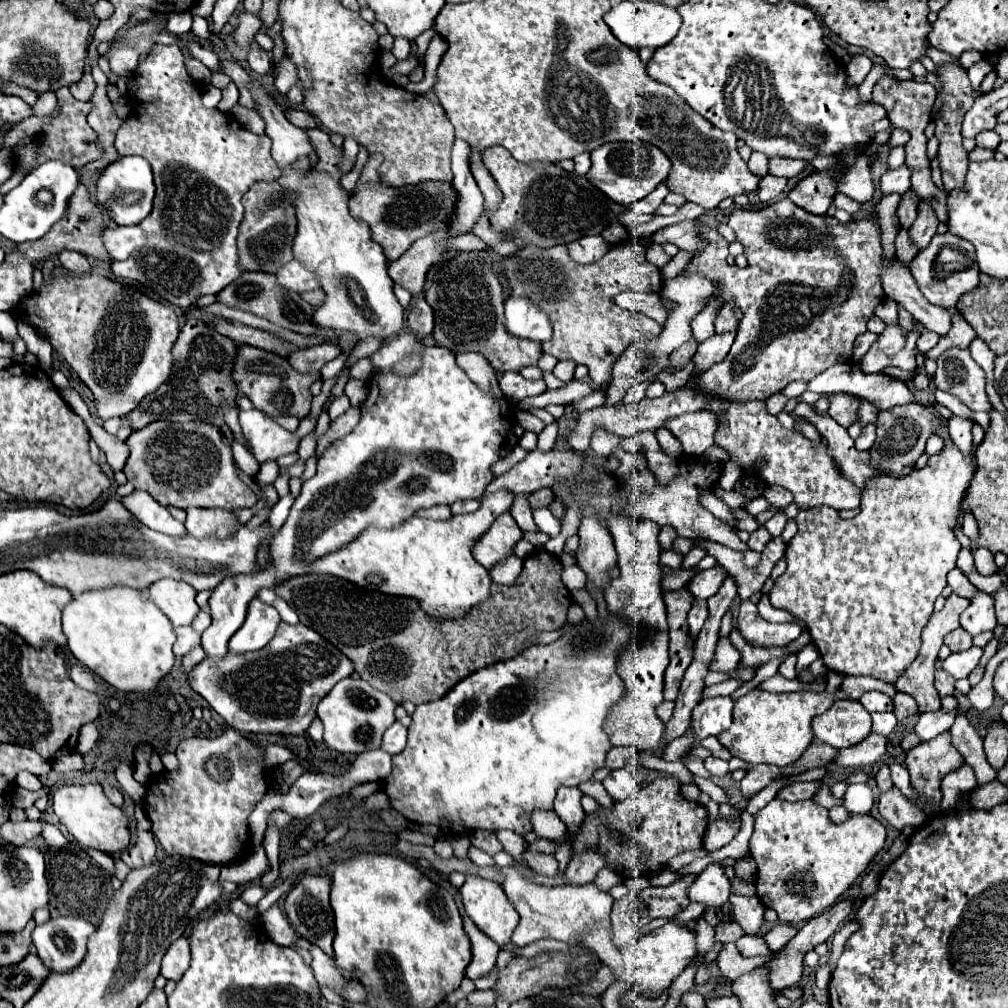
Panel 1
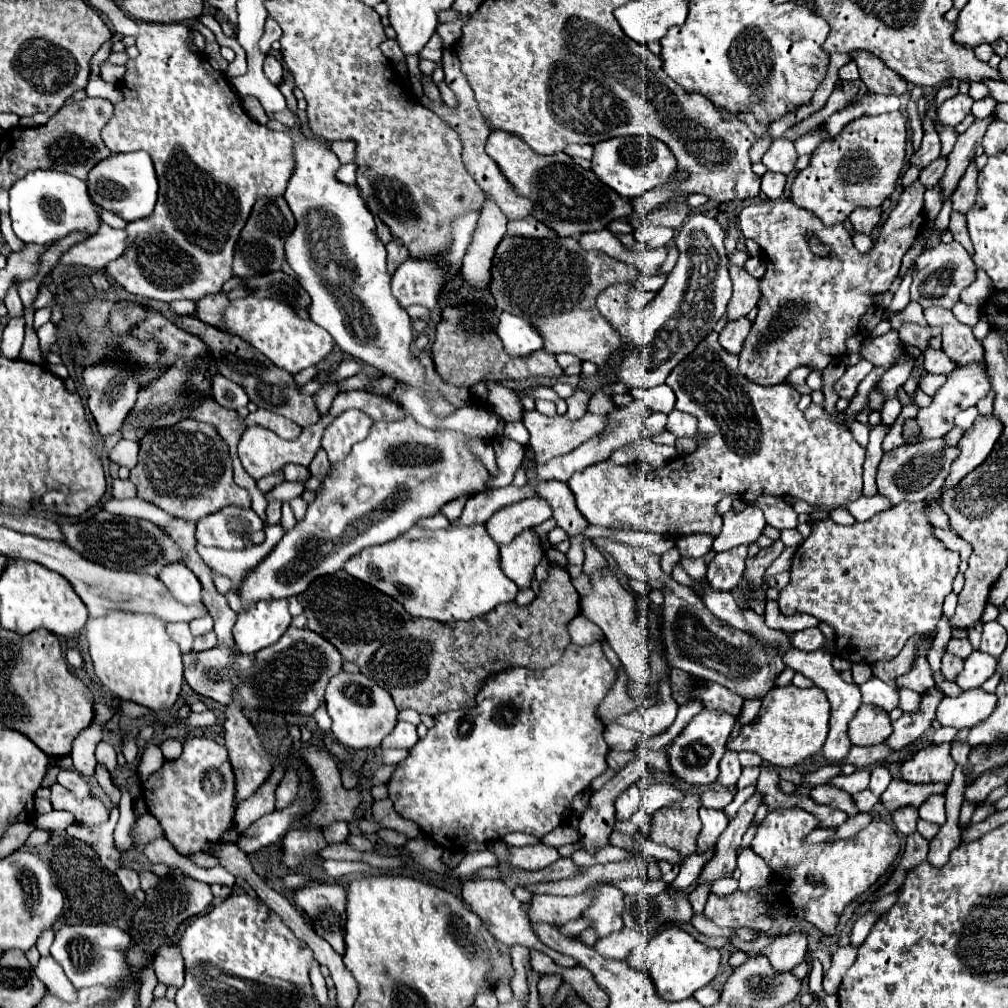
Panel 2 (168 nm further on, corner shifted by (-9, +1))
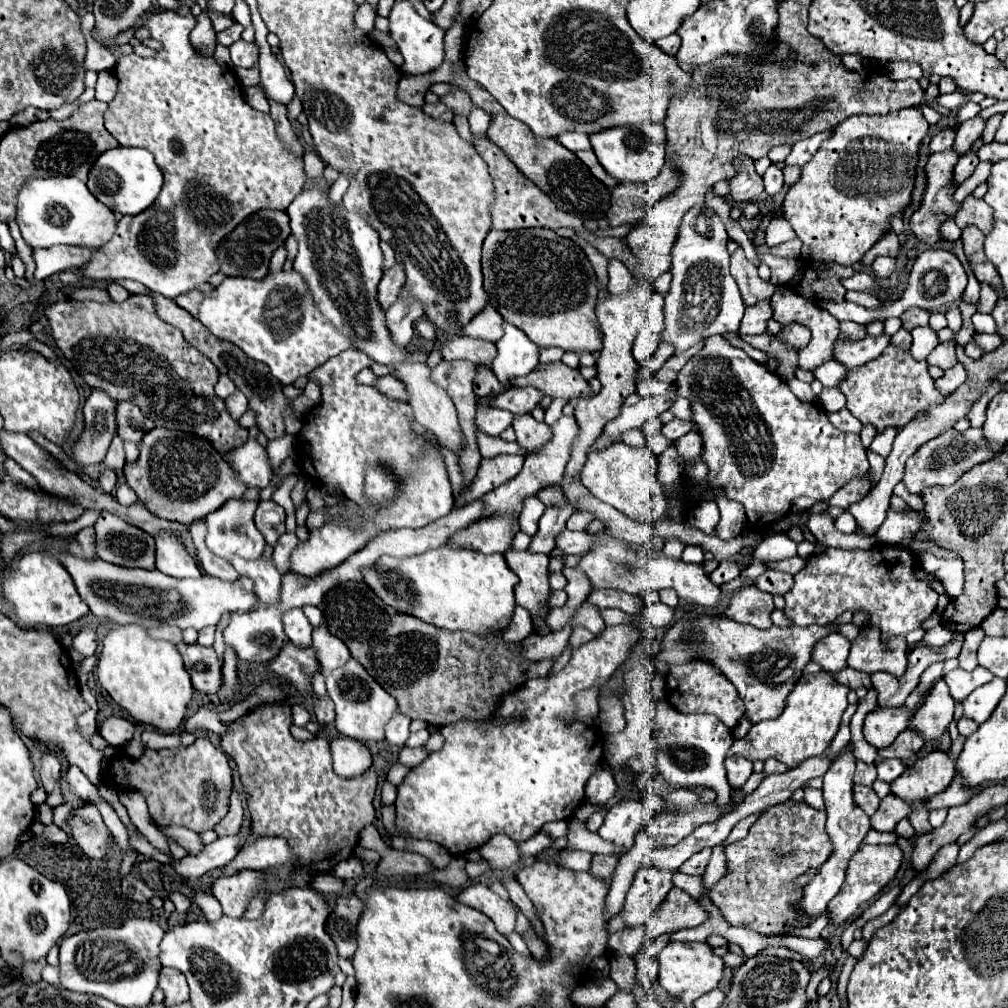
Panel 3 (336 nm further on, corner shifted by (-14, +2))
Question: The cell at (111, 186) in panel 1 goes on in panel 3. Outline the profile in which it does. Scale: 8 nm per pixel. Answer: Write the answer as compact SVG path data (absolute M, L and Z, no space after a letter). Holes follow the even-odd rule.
M116 146L98 156L88 172L88 190L114 212L138 214L146 210L162 188L162 172L154 162L154 156L144 148Z

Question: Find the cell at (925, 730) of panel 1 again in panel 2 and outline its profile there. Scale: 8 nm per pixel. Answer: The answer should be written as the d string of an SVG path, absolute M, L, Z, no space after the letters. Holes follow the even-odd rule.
M969 689L955 699L943 697L943 701L937 707L937 721L943 727L953 729L975 727L995 711L995 705L995 693L987 693L983 689Z

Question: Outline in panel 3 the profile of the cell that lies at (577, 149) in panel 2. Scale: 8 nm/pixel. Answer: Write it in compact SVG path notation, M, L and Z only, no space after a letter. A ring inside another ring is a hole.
M562 132L562 136L558 136L558 142L562 146L566 146L570 152L578 152L578 150L586 150L590 144L588 136L582 132Z

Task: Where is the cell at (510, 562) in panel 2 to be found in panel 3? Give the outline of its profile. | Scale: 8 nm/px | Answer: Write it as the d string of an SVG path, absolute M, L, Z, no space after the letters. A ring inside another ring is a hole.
M508 550L506 562L512 568L512 572L520 578L516 584L516 604L526 608L532 616L534 632L540 636L550 634L550 628L546 624L548 616L548 598L552 594L548 586L548 556L546 554L530 554L526 550L512 552Z

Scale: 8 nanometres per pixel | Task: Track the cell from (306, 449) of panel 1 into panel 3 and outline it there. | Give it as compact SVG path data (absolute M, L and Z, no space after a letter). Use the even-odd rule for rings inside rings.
M228 500L226 504L222 504L222 508L210 512L210 516L206 516L206 524L208 524L208 534L206 534L206 546L220 558L230 560L232 556L240 556L246 560L256 560L262 556L264 552L264 538L258 532L256 524L254 524L254 510L256 510L258 502L240 502L240 500Z

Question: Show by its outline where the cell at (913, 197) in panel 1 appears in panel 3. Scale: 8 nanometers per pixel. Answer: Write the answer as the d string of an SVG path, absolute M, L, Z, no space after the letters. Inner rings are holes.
M976 116L972 120L966 120L960 124L960 128L956 130L956 142L954 142L954 150L962 156L964 152L968 152L968 148L976 142L976 138L980 138L982 130L986 126L986 120Z

